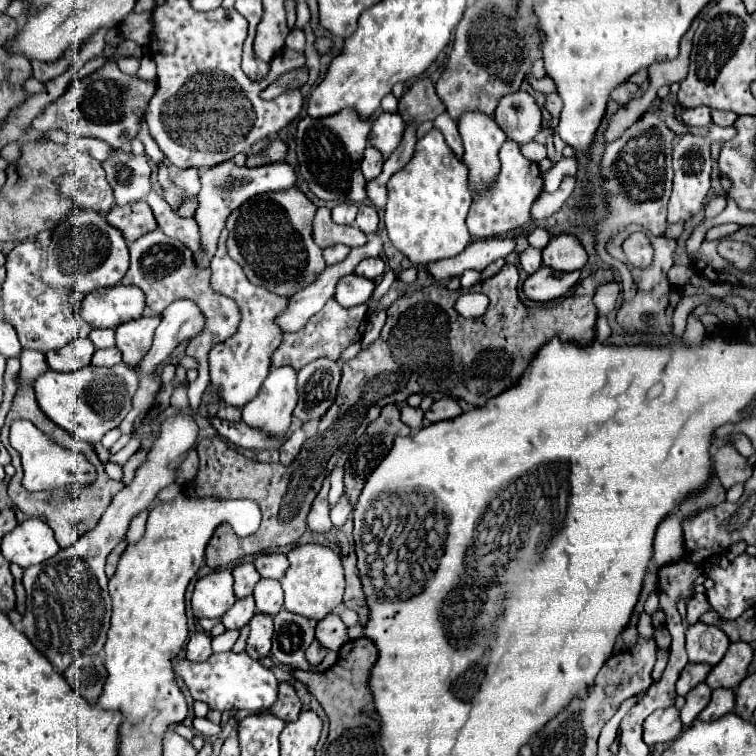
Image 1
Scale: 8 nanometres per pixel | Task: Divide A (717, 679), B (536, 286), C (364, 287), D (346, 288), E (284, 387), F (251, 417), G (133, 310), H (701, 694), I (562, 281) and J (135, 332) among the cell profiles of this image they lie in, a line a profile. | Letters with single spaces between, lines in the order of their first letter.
A
B I
C D
E F
G
H
J

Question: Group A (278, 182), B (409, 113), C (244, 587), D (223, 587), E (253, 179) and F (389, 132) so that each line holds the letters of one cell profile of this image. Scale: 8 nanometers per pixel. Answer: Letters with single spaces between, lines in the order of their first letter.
A E
B
C
D
F

